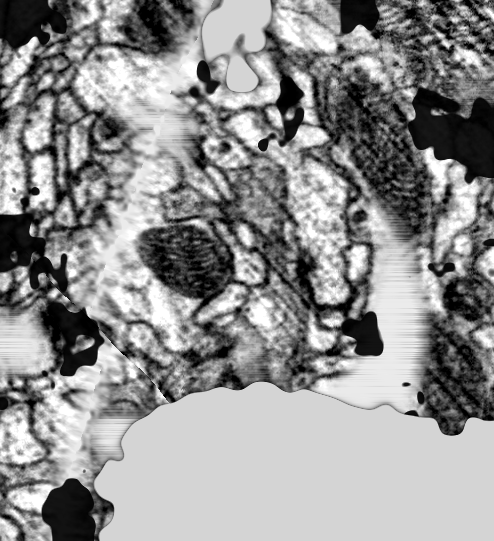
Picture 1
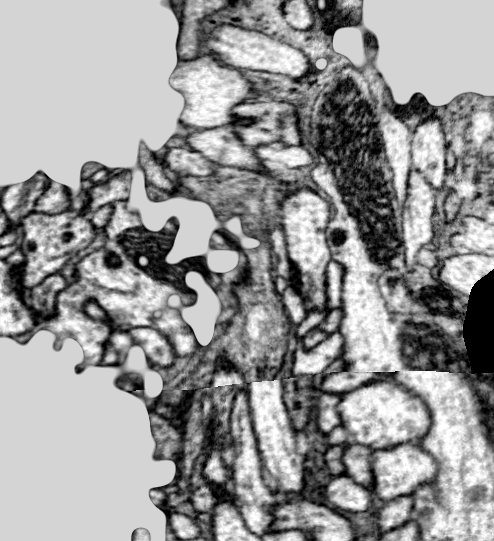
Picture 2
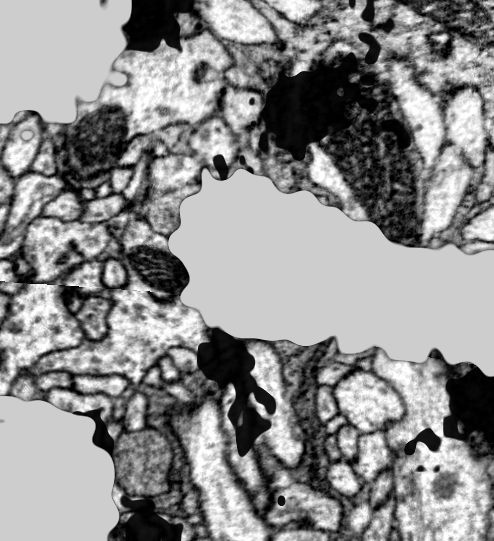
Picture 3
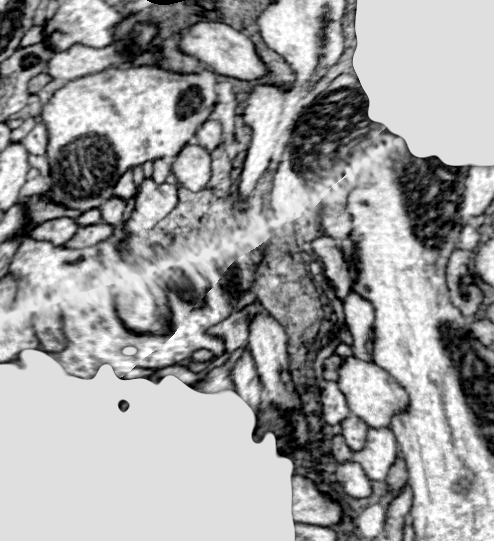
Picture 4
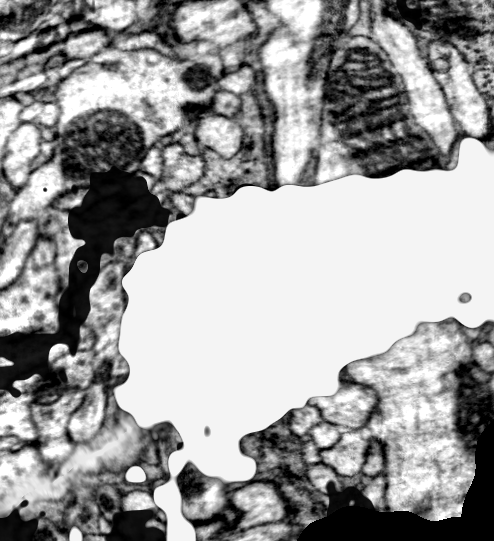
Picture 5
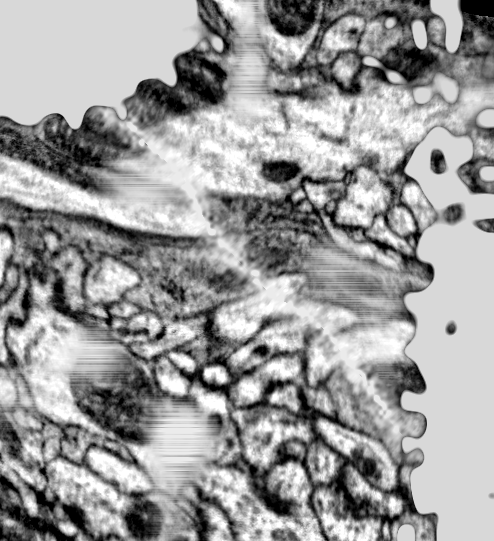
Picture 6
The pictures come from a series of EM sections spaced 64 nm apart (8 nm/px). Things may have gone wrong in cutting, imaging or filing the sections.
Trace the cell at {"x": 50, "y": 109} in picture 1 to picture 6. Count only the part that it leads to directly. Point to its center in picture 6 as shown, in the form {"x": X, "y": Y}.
{"x": 128, "y": 477}

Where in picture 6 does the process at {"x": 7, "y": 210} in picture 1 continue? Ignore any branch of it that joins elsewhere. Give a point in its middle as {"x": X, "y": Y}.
{"x": 147, "y": 524}

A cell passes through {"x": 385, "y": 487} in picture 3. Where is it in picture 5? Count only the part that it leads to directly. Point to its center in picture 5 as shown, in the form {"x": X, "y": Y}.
{"x": 376, "y": 460}

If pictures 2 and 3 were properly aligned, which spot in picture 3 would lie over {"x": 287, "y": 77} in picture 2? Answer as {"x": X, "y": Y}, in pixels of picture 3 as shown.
{"x": 272, "y": 56}

